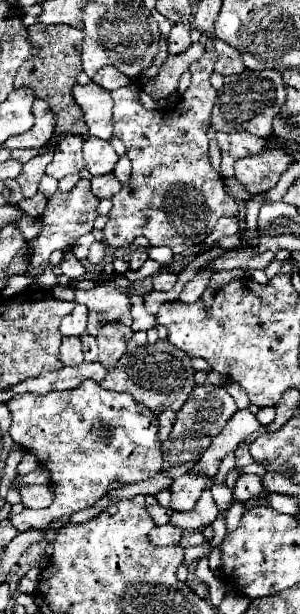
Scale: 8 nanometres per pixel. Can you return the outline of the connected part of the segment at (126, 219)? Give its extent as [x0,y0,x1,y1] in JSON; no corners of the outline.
[102,46,238,254]

